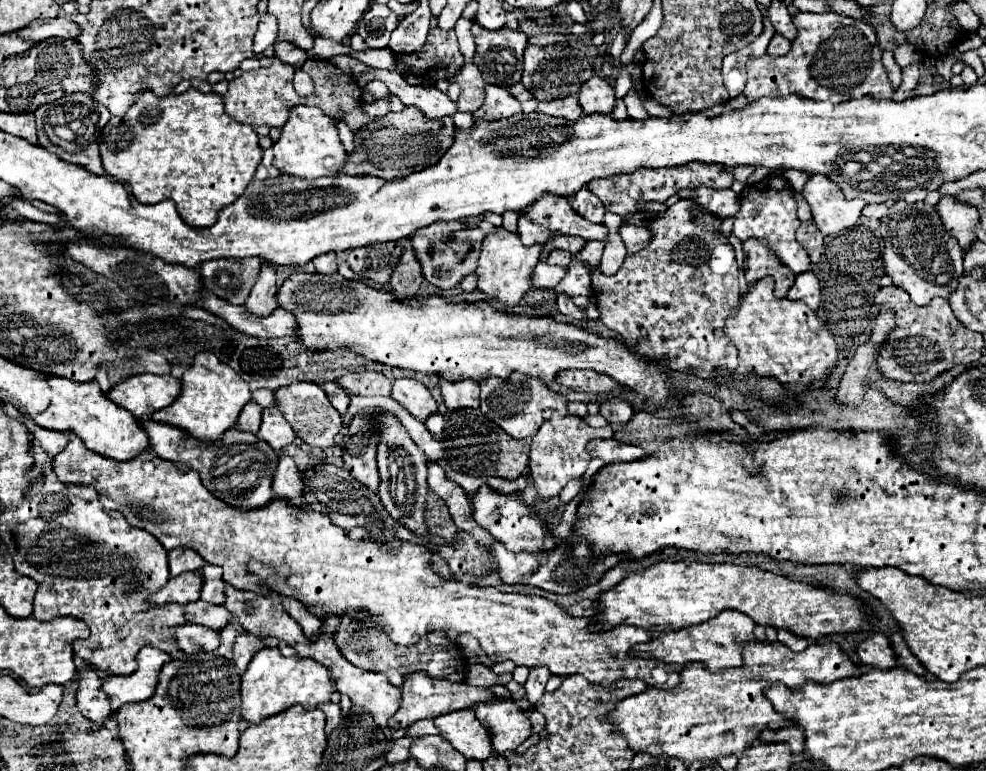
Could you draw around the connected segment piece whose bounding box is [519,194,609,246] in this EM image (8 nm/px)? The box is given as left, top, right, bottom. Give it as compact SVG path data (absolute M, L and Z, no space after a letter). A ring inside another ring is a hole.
M543 194L533 206L529 206L529 212L523 214L519 218L519 236L523 246L533 246L533 244L547 244L551 238L555 236L581 236L583 240L599 240L599 242L607 242L609 238L609 228L605 224L591 224L585 218L581 218L579 214L575 214L575 210L571 208L571 204L565 198L553 196L553 194Z

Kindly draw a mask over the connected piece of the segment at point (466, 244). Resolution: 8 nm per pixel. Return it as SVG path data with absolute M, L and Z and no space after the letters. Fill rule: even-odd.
M435 222L415 232L411 236L411 242L423 266L425 280L429 280L433 286L441 290L449 290L457 286L465 276L475 272L483 238L485 234L479 230L479 226L467 226L463 222Z

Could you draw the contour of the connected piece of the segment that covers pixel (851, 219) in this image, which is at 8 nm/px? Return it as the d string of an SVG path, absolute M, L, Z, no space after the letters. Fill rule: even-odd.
M813 174L801 194L811 208L815 226L823 234L837 234L851 228L859 220L865 206L865 202L859 198L845 200L839 186L835 186L835 182L823 174Z

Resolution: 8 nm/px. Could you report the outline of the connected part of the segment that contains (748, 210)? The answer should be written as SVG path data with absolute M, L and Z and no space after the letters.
M767 176L765 180L749 186L741 196L739 196L741 208L735 214L732 233L741 241L749 238L759 238L763 240L783 262L789 266L791 272L801 274L811 270L811 262L807 258L807 252L799 246L795 240L795 230L799 228L799 218L797 218L797 200L791 184L783 176Z

